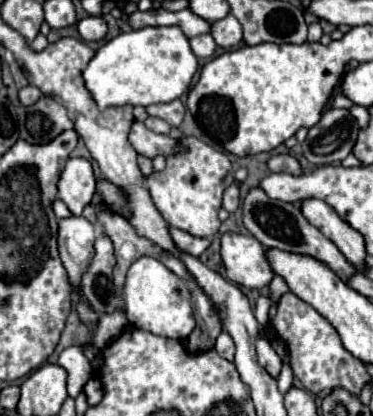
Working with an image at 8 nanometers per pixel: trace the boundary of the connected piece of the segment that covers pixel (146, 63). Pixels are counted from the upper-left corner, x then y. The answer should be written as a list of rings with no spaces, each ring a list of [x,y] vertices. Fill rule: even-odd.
[[[142,28],[106,42],[84,70],[84,80],[100,108],[122,104],[150,106],[172,102],[188,92],[196,70],[198,58],[180,28]]]

